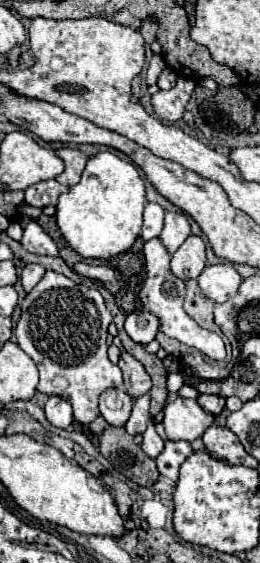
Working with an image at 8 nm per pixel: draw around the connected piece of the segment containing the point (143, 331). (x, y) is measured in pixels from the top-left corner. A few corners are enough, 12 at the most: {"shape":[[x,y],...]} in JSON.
{"shape":[[146,310],[126,316],[126,332],[138,344],[152,342],[158,318]]}

